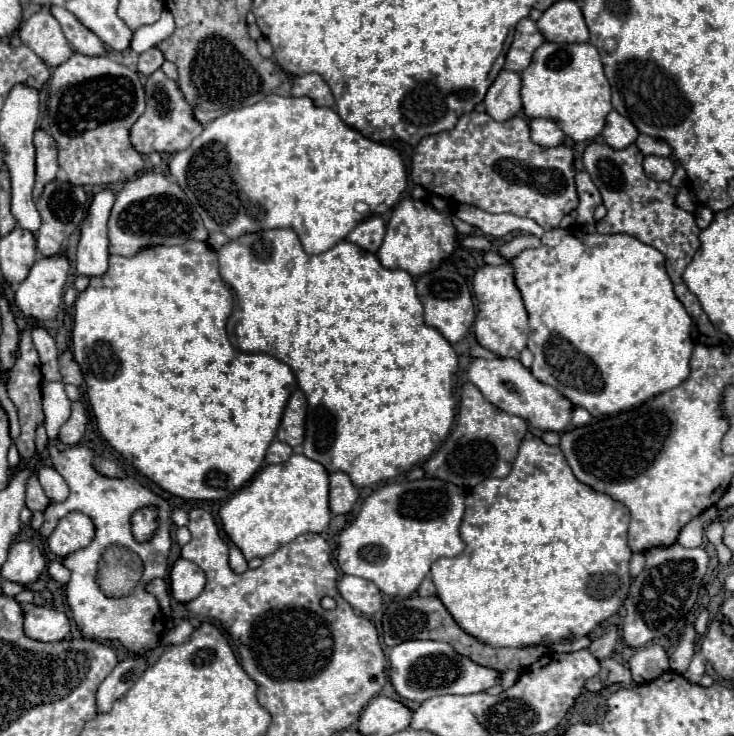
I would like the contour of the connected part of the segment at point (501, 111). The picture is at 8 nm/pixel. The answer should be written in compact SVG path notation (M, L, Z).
M502 70L494 84L488 88L484 98L486 112L494 120L508 120L520 114L522 100L520 100L520 76L510 70Z

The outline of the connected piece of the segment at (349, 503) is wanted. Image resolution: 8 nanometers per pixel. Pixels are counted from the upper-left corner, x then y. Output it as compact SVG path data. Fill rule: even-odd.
M336 472L330 476L330 512L332 514L348 514L358 498L358 490L350 482L344 472Z

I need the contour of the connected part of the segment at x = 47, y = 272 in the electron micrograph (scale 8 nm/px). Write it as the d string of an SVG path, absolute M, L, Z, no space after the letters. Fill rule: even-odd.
M52 256L38 260L28 278L18 286L14 304L28 318L52 320L58 314L64 282L68 276L68 258Z

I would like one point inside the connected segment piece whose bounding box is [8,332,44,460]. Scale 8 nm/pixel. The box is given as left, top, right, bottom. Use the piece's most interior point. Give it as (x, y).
(24, 389)

